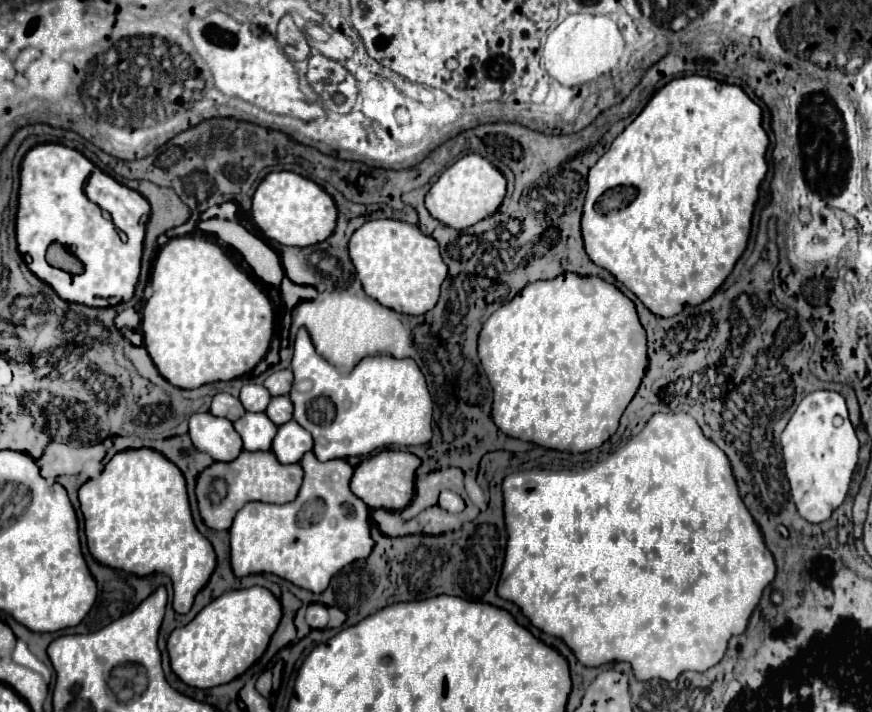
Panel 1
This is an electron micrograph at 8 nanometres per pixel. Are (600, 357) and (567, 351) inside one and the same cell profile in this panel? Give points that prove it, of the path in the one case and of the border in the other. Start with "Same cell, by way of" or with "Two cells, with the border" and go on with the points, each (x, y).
Same cell, by way of (598, 354), (589, 350), (570, 345)

